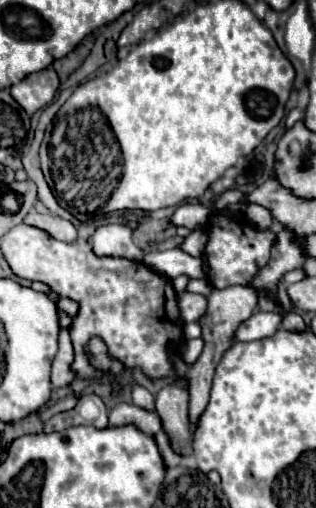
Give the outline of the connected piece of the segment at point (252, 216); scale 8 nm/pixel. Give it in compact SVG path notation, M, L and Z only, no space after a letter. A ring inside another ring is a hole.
M248 205L246 211L246 219L256 227L256 229L270 229L272 227L272 215L268 209L260 207L260 205Z

